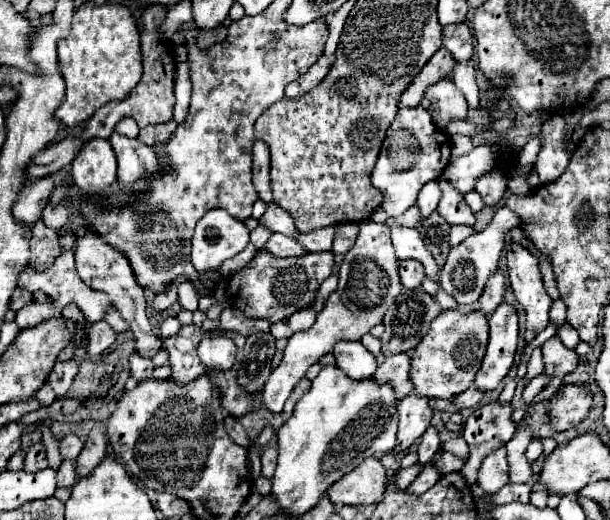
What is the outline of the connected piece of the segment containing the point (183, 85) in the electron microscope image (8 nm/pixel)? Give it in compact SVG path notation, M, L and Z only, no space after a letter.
M180 63L176 67L176 83L174 83L174 95L176 95L176 105L174 105L174 119L182 123L188 115L190 107L190 69L188 63Z

